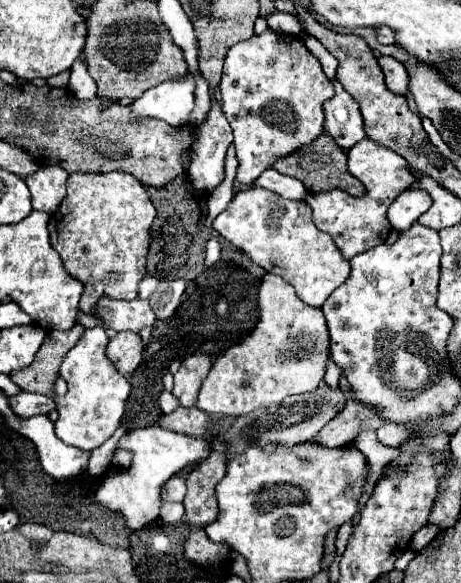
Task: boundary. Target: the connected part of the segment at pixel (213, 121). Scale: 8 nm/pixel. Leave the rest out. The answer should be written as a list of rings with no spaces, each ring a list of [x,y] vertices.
[[[213,99],[211,101],[211,111],[207,113],[205,121],[199,125],[197,139],[191,147],[191,167],[187,171],[187,177],[189,177],[189,181],[193,183],[195,189],[213,191],[217,185],[221,185],[221,181],[225,179],[223,163],[225,163],[227,147],[231,145],[231,141],[233,141],[233,133],[231,133],[229,121],[223,117],[223,113],[219,109],[219,103]]]

